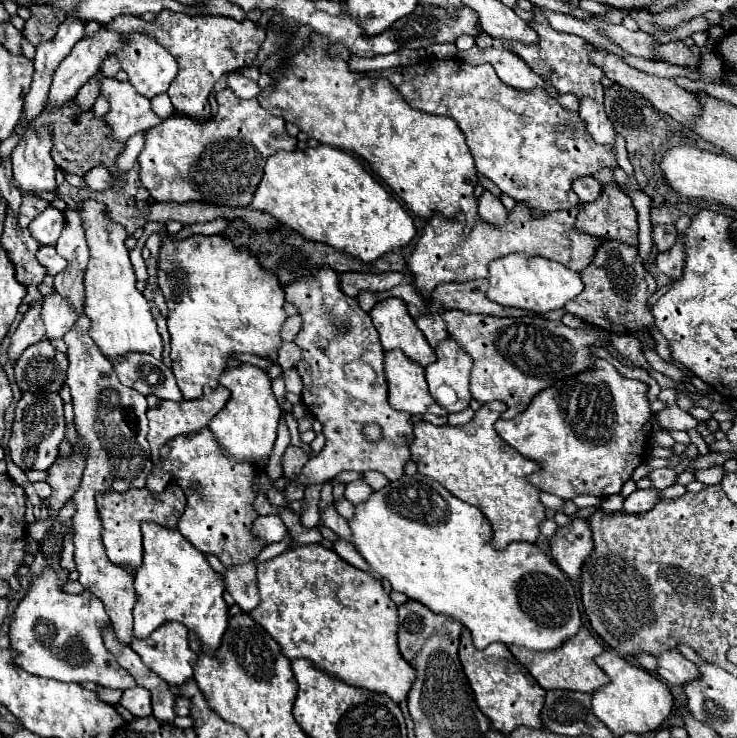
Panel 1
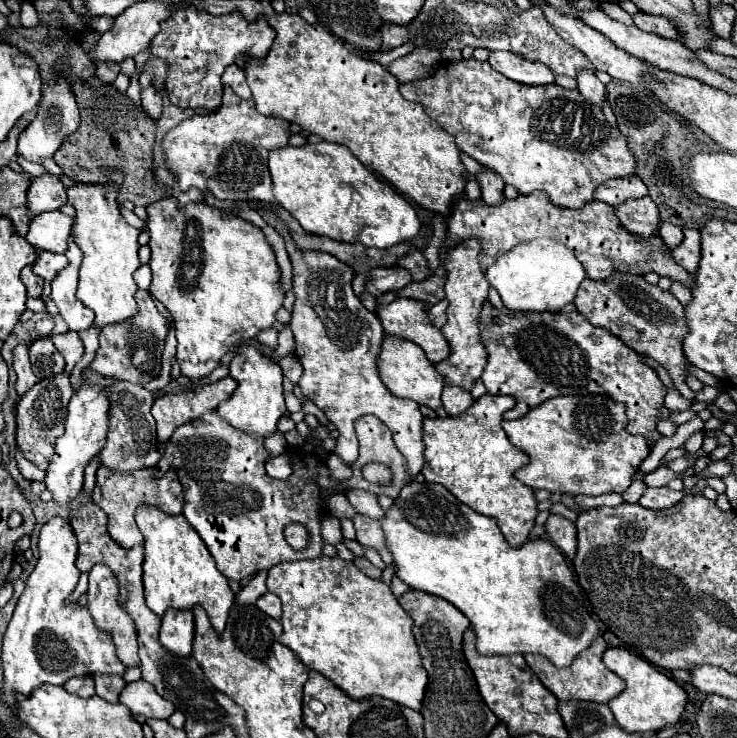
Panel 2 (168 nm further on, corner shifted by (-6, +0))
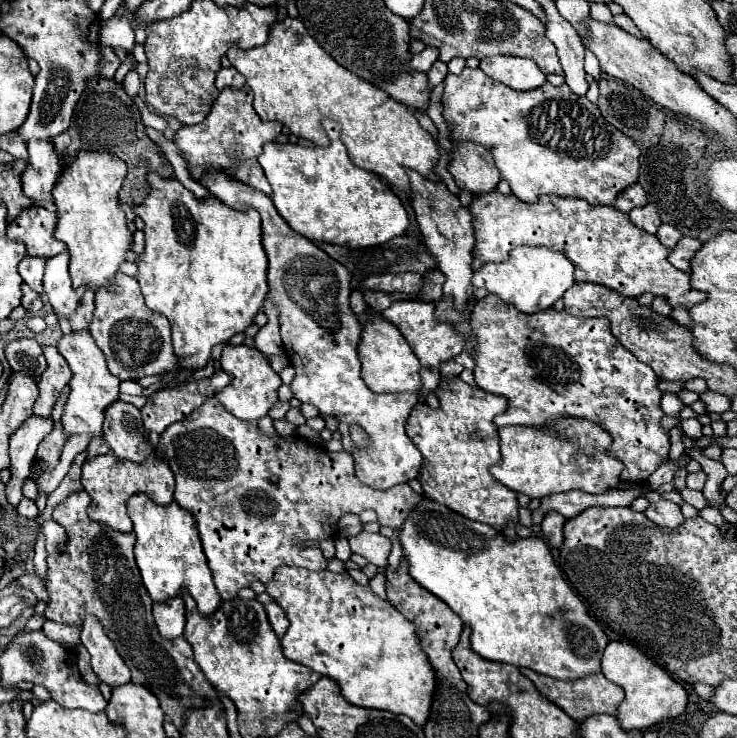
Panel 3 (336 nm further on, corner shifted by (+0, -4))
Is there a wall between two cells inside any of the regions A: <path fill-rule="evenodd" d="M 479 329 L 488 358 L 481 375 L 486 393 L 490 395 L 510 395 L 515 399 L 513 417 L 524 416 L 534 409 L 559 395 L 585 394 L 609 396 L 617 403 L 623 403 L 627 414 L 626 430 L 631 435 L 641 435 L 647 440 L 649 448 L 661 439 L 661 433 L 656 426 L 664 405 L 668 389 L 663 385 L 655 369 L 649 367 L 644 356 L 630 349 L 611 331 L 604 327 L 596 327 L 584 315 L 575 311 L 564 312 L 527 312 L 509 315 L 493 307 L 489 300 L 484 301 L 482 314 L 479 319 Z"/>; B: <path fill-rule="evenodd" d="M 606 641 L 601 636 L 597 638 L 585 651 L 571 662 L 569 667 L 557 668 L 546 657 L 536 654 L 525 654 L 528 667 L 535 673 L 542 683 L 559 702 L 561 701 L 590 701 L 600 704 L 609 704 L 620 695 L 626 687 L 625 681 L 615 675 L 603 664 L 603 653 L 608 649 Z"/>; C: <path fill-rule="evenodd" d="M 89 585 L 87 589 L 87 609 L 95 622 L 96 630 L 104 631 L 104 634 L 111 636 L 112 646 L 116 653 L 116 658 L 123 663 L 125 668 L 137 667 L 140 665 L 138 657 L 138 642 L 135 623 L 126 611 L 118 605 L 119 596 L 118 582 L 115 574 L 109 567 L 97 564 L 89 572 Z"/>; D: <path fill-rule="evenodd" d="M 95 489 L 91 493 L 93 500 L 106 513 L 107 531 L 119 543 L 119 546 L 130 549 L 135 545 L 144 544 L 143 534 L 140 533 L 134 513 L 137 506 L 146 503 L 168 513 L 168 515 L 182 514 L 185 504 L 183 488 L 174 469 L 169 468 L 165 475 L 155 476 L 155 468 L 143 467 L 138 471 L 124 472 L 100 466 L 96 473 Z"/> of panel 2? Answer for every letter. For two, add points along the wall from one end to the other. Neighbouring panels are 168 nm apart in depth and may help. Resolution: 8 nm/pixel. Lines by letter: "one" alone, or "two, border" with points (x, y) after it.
A: one
B: one
C: one
D: one

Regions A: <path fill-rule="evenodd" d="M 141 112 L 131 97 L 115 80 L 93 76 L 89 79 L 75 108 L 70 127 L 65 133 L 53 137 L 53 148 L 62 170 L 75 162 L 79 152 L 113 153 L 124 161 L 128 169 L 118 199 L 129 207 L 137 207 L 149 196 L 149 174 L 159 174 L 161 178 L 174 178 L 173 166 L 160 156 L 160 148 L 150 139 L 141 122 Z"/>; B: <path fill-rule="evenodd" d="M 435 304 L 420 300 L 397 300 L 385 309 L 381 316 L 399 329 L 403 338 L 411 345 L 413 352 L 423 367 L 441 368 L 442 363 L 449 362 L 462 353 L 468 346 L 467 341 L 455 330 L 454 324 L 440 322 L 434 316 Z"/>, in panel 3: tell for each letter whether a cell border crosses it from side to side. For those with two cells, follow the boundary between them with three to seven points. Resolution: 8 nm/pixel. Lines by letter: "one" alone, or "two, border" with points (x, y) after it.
A: one
B: one

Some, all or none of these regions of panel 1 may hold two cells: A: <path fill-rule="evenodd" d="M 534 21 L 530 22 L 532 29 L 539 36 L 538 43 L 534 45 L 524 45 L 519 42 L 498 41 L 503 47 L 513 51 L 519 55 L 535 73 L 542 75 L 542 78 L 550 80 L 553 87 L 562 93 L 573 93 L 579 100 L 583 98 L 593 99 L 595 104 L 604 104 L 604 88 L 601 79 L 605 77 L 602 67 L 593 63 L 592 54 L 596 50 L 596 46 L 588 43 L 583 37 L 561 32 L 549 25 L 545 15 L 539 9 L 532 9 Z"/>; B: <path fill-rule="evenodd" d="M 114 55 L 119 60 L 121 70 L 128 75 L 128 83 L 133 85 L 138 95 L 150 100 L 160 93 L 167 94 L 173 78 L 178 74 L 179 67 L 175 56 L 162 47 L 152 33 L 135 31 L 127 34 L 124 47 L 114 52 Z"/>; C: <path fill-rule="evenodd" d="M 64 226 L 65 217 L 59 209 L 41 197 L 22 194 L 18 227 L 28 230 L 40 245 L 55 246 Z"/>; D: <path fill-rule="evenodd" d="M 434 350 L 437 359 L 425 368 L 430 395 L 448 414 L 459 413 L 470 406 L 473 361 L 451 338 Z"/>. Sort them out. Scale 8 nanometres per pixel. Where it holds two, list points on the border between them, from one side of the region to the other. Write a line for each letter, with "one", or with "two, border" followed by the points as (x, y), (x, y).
A: one
B: one
C: two, border (49, 203), (28, 225), (28, 229)
D: one

